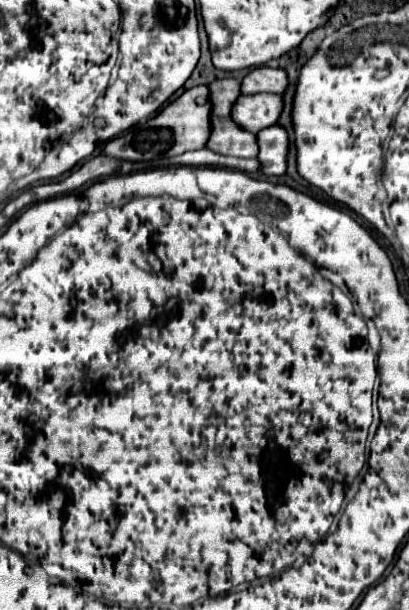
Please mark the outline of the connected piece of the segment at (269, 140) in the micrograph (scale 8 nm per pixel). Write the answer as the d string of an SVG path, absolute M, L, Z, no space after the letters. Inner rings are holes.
M271 125L257 133L259 137L259 161L263 175L283 175L287 171L289 135L281 125Z

